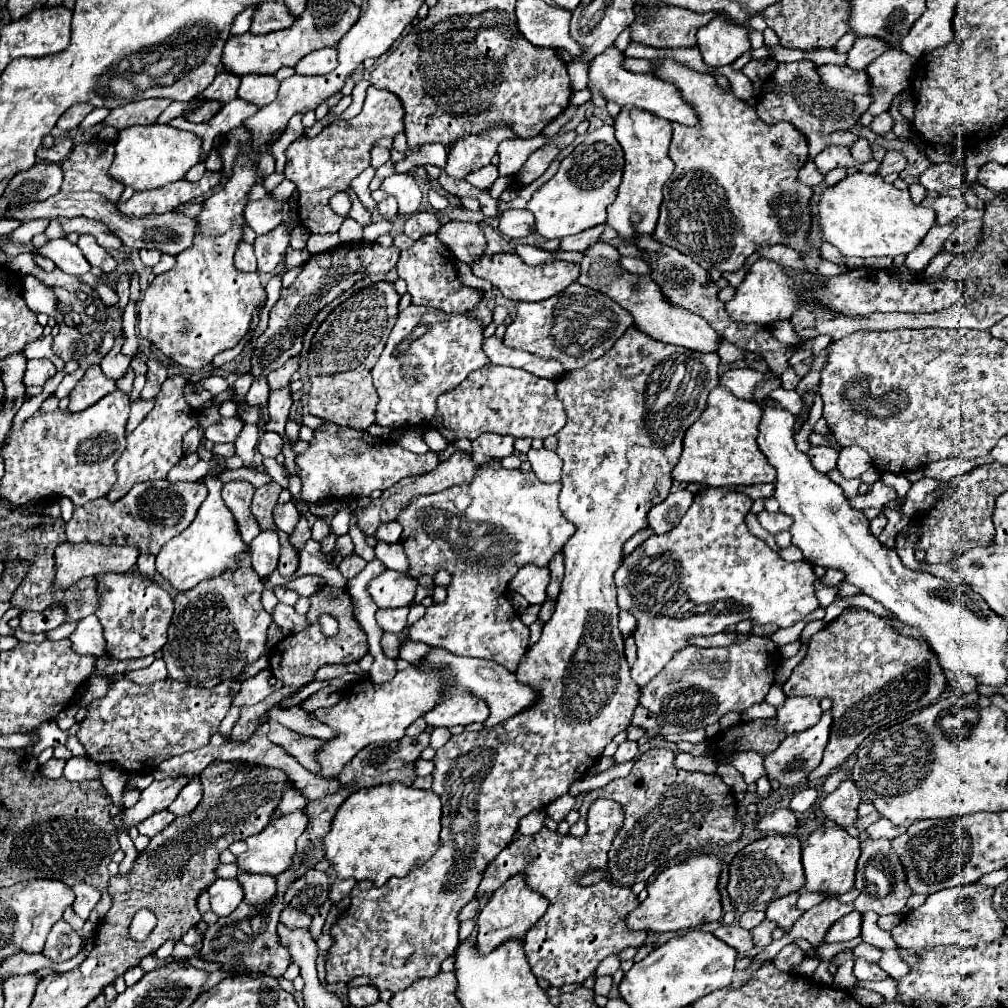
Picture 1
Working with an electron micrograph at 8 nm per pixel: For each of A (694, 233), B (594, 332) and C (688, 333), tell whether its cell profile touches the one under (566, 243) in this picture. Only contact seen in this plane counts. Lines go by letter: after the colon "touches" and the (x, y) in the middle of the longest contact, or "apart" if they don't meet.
A: apart
B: apart
C: touches (591, 246)

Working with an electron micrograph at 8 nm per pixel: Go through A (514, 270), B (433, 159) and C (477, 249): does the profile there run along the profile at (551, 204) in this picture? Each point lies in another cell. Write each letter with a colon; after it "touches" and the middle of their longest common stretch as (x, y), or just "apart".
A: apart
B: apart
C: apart

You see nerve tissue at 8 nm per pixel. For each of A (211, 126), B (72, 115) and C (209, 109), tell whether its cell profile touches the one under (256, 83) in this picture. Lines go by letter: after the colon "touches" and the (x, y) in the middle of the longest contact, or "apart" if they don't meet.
A: touches (247, 102)
B: apart
C: apart

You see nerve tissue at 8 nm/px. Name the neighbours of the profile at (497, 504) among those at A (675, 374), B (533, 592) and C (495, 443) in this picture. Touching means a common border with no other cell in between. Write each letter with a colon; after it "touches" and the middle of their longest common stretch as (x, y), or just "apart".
A: touches (565, 517)
B: touches (523, 566)
C: touches (489, 462)

